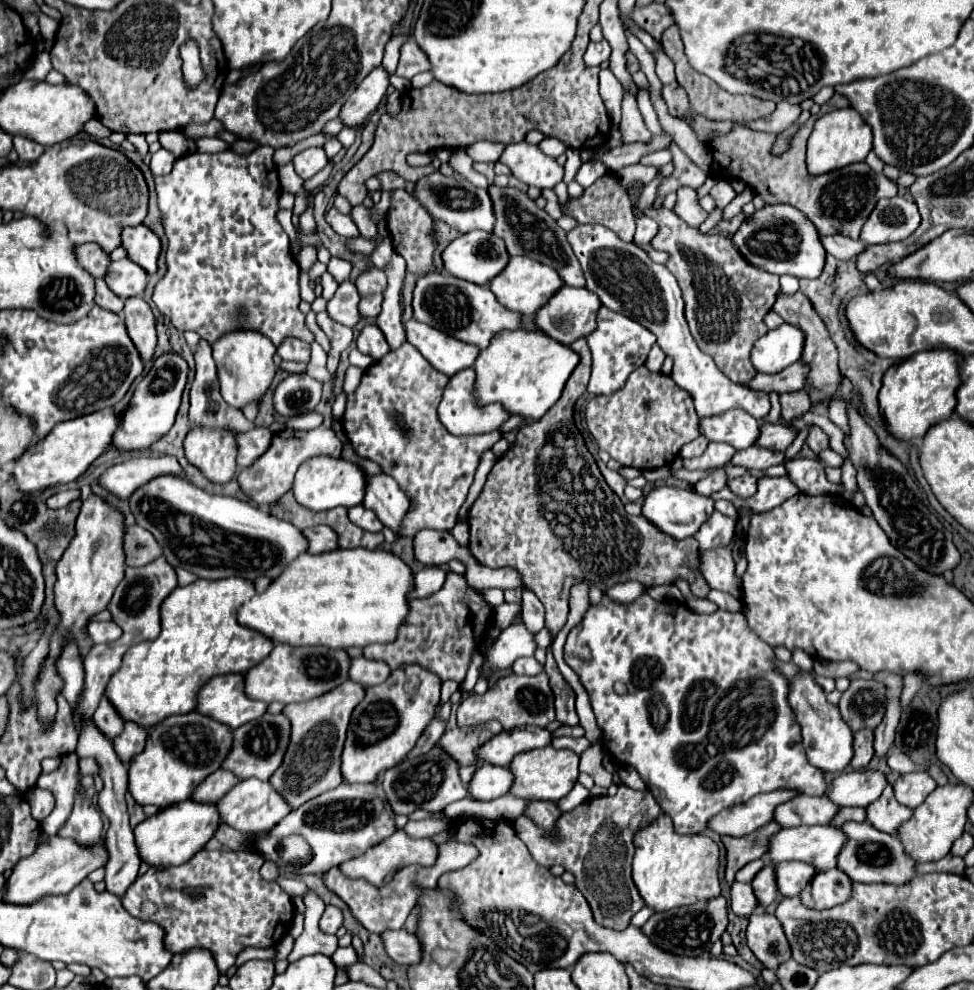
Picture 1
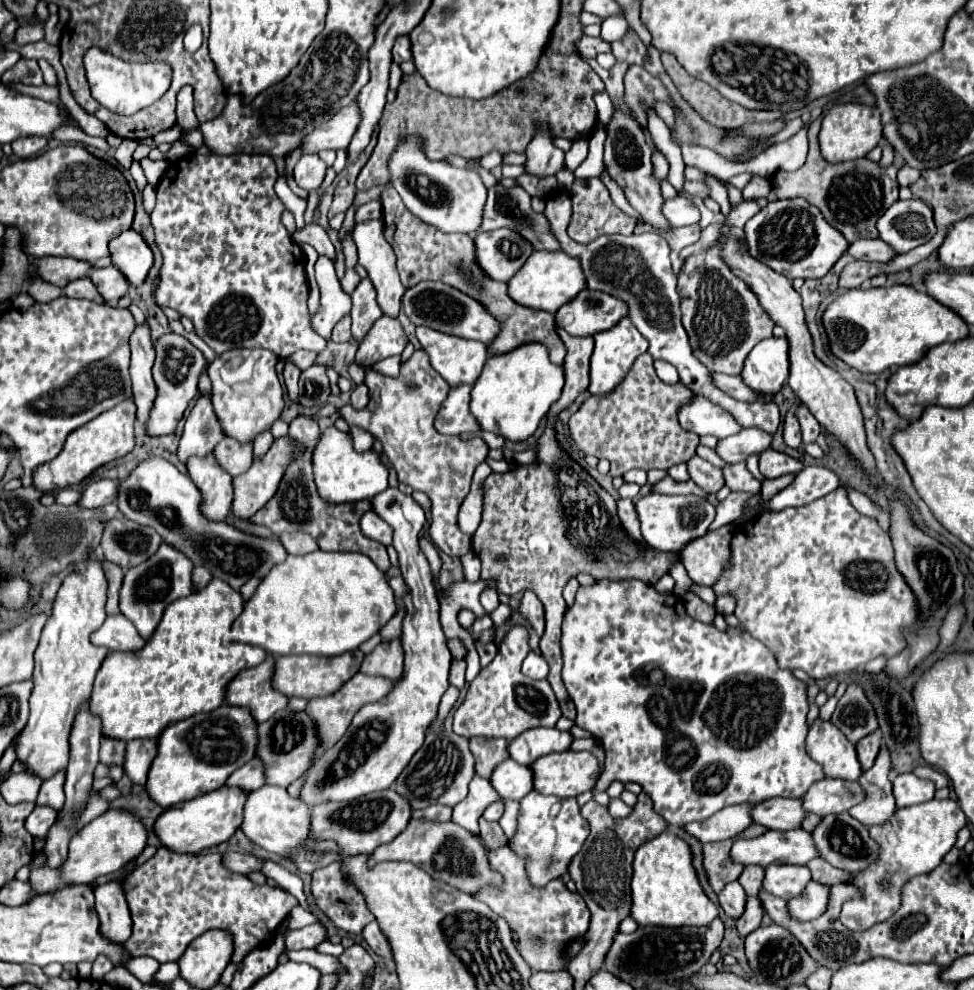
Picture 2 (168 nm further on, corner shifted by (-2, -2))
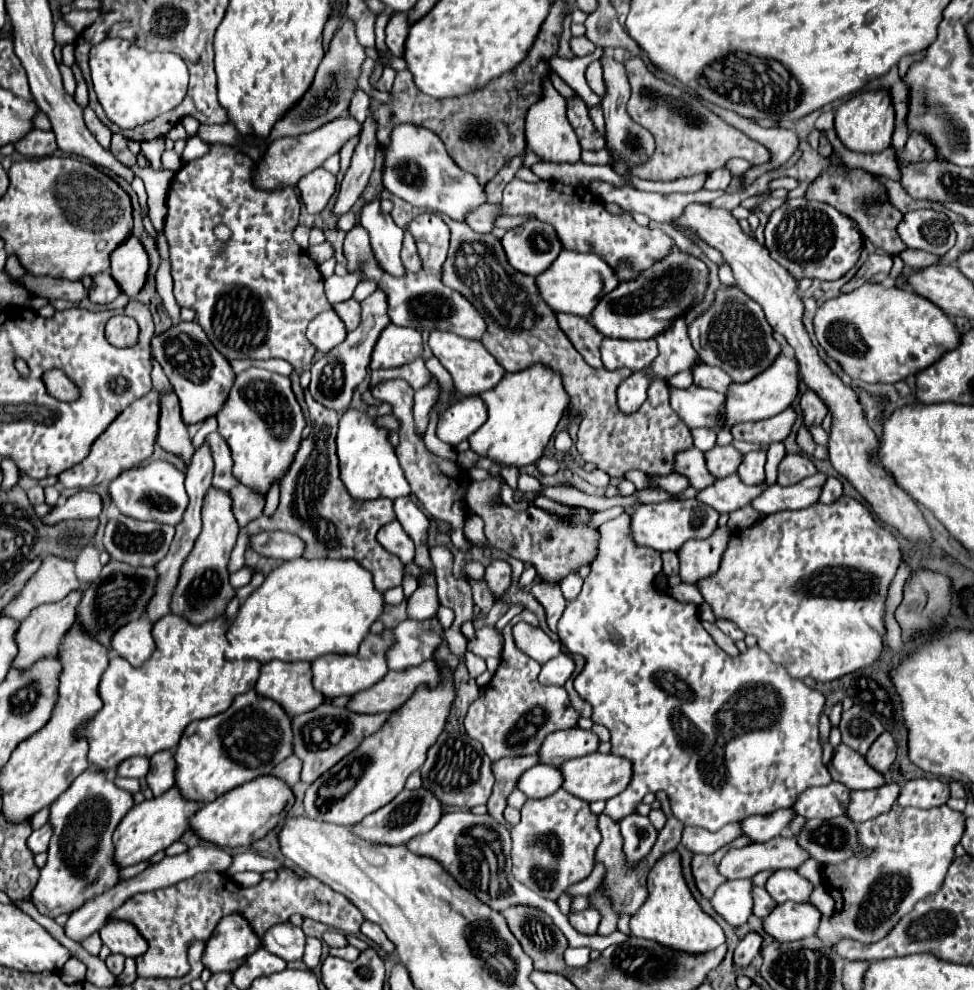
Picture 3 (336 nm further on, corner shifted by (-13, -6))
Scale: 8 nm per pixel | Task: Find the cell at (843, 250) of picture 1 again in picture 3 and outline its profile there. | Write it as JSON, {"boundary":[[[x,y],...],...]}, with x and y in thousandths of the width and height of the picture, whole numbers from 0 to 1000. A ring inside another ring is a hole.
{"boundary":[[[929,252],[923,256],[925,264],[931,268],[931,270],[937,270],[937,272],[948,272],[948,270],[954,270],[958,266],[964,264],[962,258],[956,258],[956,256],[948,256],[948,254],[939,254],[939,252]]]}

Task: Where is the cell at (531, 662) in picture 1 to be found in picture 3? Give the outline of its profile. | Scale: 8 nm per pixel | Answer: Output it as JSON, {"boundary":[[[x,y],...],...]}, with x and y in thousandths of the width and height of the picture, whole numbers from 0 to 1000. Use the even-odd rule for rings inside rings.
{"boundary":[[[572,662],[570,666],[562,668],[557,674],[555,674],[555,680],[553,680],[553,690],[557,692],[578,692],[586,680],[590,676],[590,670],[586,664],[582,662]]]}

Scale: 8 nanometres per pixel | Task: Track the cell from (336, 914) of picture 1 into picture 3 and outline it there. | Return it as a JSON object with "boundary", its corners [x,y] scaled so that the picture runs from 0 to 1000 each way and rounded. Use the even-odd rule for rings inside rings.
{"boundary":[[[315,946],[313,965],[311,965],[311,973],[315,975],[315,979],[323,979],[328,975],[330,963],[332,963],[332,953],[325,946]]]}

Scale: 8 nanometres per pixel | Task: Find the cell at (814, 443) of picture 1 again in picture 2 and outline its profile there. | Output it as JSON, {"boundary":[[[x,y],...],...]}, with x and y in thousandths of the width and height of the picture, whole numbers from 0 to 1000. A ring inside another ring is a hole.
{"boundary":[[[819,409],[817,411],[817,421],[821,425],[821,431],[823,431],[823,445],[825,447],[834,447],[838,445],[838,441],[842,439],[844,431],[842,427],[836,423],[836,419],[830,415],[828,409]]]}

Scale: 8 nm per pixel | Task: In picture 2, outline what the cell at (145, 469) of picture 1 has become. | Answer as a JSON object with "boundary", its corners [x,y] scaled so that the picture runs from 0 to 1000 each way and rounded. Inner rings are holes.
{"boundary":[[[113,484],[99,486],[84,496],[80,510],[88,512],[88,514],[99,514],[99,512],[105,512],[105,510],[111,510],[113,506],[119,504],[119,494],[121,494],[121,490]]]}

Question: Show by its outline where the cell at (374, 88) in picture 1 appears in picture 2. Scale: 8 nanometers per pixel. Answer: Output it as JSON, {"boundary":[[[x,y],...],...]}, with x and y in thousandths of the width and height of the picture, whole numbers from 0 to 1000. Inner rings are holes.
{"boundary":[[[355,106],[351,108],[337,124],[322,130],[318,136],[314,136],[308,144],[310,155],[329,155],[333,151],[355,151],[361,136],[366,134],[366,128],[370,124],[370,112],[368,106]]]}

